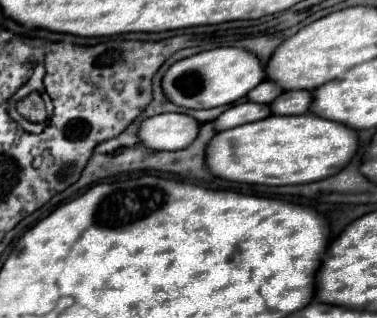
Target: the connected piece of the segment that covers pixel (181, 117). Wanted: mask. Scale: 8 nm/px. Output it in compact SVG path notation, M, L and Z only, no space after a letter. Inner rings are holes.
M158 114L138 128L140 142L150 150L182 150L198 134L198 122L186 114Z

